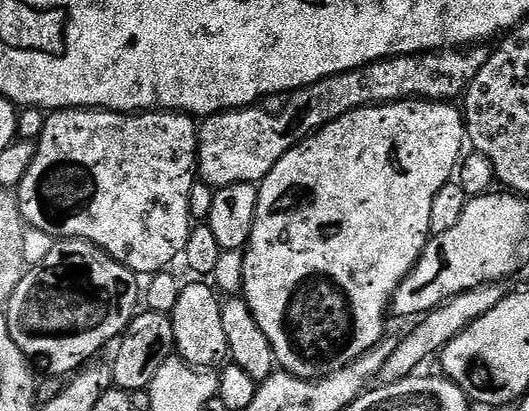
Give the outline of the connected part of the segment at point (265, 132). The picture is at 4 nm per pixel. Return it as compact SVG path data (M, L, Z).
M466 46L464 48L439 48L436 52L416 52L406 56L391 56L387 60L376 60L354 72L344 72L318 84L308 84L292 93L293 112L285 108L282 112L272 112L262 106L247 108L230 108L227 112L216 112L213 116L204 117L200 121L197 133L197 162L199 176L215 190L231 184L252 184L260 182L277 171L279 158L290 155L295 145L306 139L307 134L324 129L334 118L340 118L354 112L362 106L389 106L399 100L443 100L453 102L464 97L465 92L475 82L475 74L483 70L489 61L490 49L485 46Z

